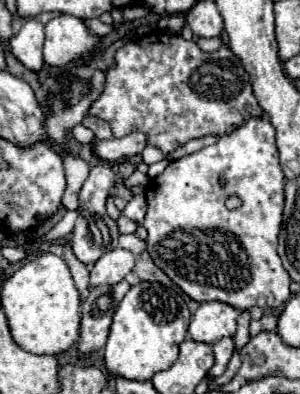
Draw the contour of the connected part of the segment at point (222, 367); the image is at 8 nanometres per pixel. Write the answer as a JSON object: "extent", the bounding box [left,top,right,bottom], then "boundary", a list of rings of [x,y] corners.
{"extent":[208,337,234,377],"boundary":[[[228,337],[228,339],[220,339],[218,343],[214,343],[214,357],[216,357],[216,363],[214,367],[210,369],[208,377],[220,377],[224,371],[226,371],[226,365],[230,361],[230,355],[234,351],[234,339]]]}

